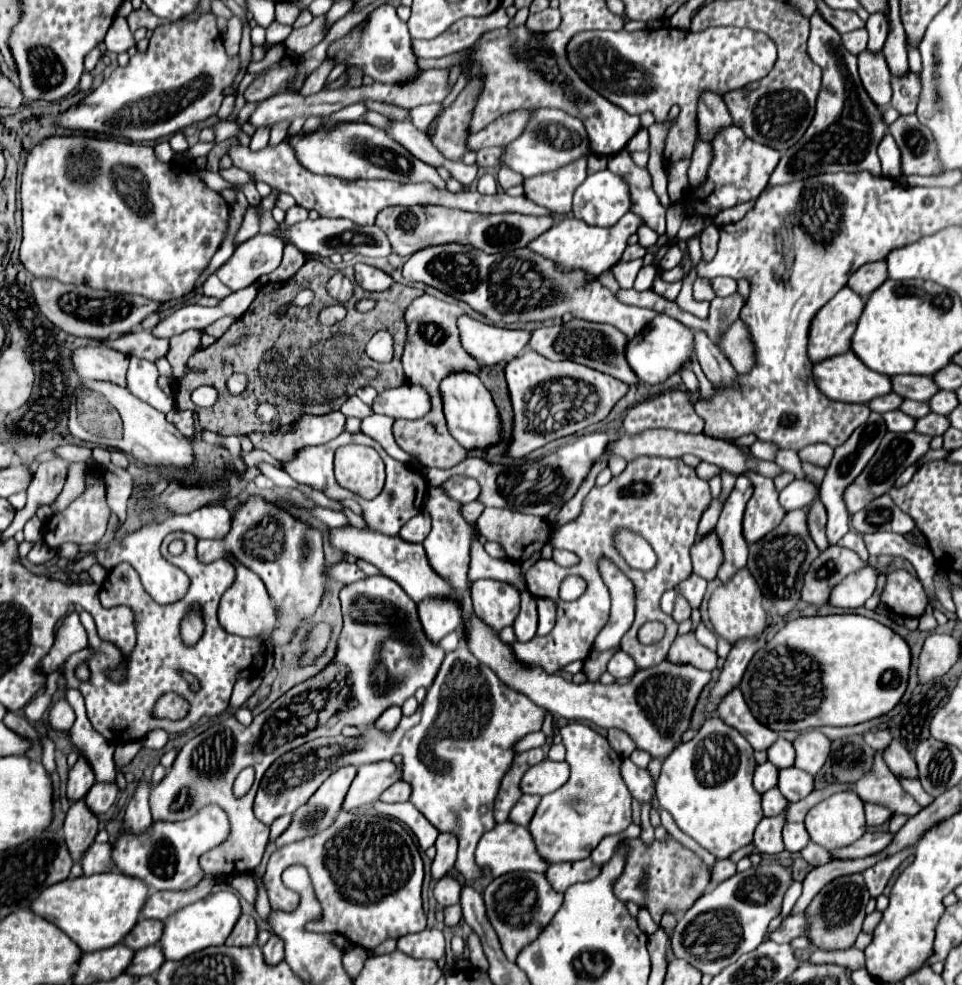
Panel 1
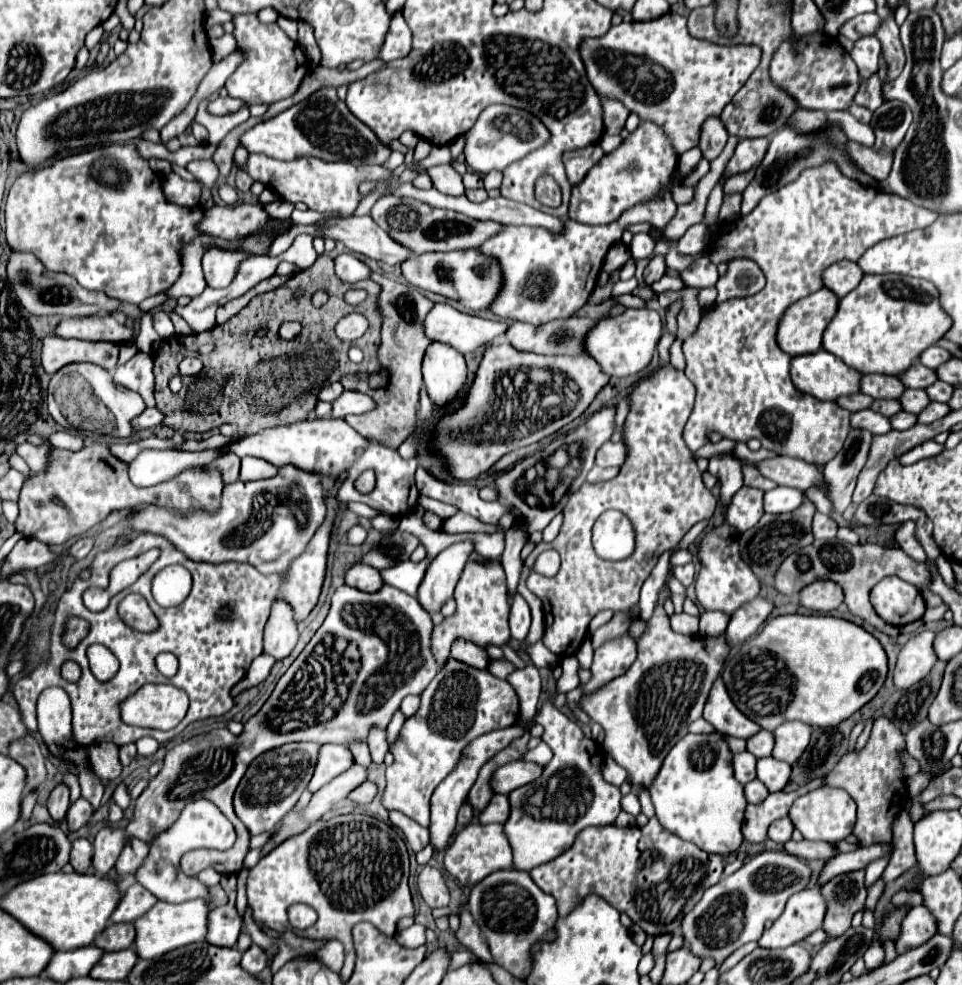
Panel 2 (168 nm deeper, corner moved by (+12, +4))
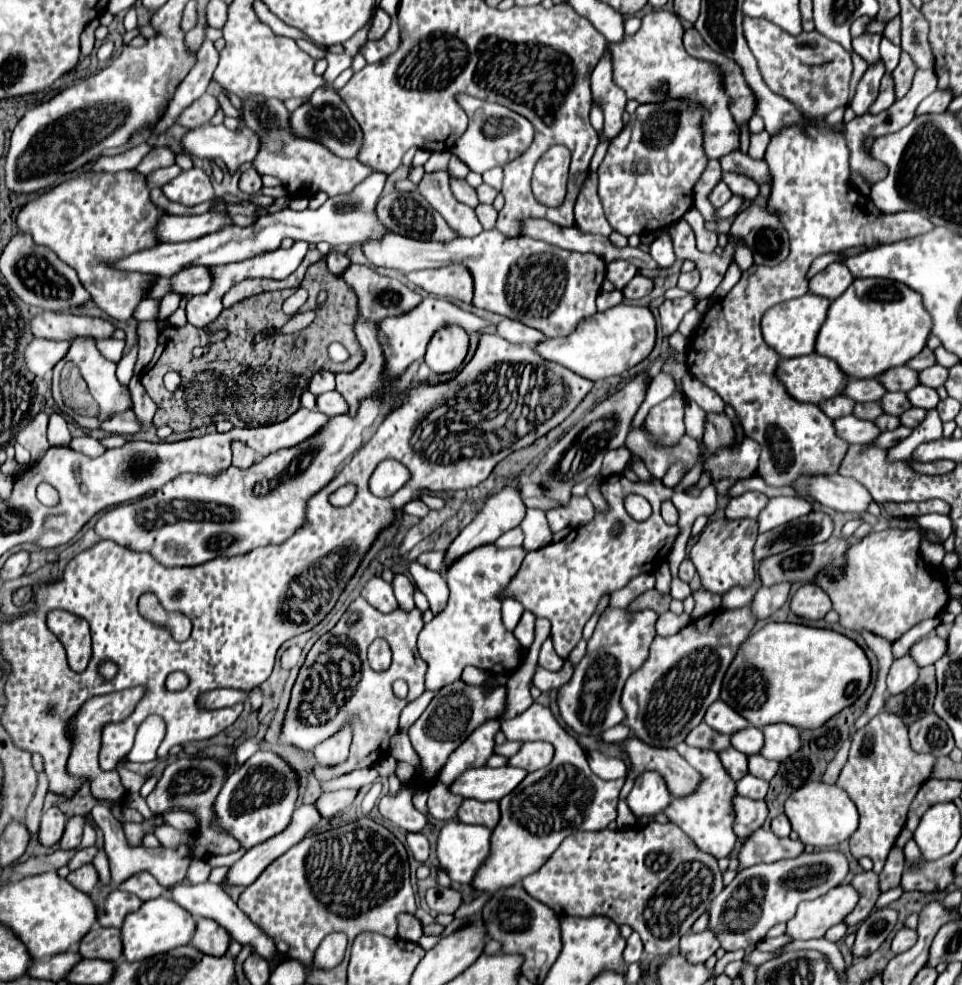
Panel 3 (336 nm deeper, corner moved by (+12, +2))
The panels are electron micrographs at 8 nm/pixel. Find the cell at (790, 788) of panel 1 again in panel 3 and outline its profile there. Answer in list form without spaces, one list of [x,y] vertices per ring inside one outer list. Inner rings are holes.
[[[749,755],[747,761],[749,761],[749,773],[753,777],[761,777],[765,781],[771,781],[773,775],[777,773],[777,767],[779,767],[777,761],[769,761],[763,755]]]

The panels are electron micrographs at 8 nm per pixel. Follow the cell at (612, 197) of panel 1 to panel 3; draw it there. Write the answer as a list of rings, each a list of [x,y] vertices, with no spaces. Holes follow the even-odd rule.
[[[665,101],[663,105],[639,105],[637,111],[633,113],[631,121],[625,125],[625,129],[615,139],[611,139],[609,149],[607,149],[607,155],[605,155],[605,159],[603,159],[597,175],[599,175],[599,197],[601,197],[601,203],[603,203],[603,209],[605,209],[605,217],[607,217],[609,225],[615,231],[619,231],[625,237],[661,231],[661,229],[669,227],[671,223],[677,223],[693,207],[693,187],[701,179],[701,175],[703,175],[703,171],[707,167],[707,161],[709,161],[707,155],[705,155],[705,149],[703,149],[703,131],[701,131],[703,113],[705,113],[703,105],[695,105],[693,101]]]

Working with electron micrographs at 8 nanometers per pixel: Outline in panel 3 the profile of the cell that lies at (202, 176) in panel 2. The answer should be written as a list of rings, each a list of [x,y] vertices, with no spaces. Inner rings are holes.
[[[171,165],[171,167],[165,167],[165,169],[157,169],[153,173],[147,175],[147,185],[149,189],[153,187],[163,187],[167,181],[171,181],[171,177],[175,177],[177,173],[181,173],[179,165]]]

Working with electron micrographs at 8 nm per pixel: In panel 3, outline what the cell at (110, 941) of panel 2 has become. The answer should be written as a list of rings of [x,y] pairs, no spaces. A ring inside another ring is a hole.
[[[93,925],[79,945],[79,955],[85,959],[103,959],[117,963],[121,959],[121,931]]]

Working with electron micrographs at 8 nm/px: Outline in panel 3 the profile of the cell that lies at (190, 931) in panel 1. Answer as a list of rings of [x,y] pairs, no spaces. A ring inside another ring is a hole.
[[[159,897],[143,903],[137,911],[129,913],[121,927],[123,957],[127,961],[139,961],[143,957],[153,957],[167,953],[179,945],[187,945],[195,933],[195,919],[183,907],[179,907],[169,897]]]

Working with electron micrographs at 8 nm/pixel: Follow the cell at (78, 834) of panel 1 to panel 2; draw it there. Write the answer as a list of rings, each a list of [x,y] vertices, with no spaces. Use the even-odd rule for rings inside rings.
[[[79,837],[79,839],[73,839],[71,841],[71,865],[75,871],[89,871],[91,867],[91,853],[93,853],[93,847],[87,839]]]

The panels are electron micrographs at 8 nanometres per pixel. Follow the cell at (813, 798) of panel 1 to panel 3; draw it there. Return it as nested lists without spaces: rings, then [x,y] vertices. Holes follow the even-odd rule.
[[[877,713],[863,729],[853,733],[847,763],[839,773],[839,787],[847,791],[859,811],[859,827],[851,835],[851,855],[869,857],[873,871],[881,873],[887,853],[907,821],[907,809],[919,787],[931,779],[935,757],[915,753],[909,745],[907,725],[895,713]]]

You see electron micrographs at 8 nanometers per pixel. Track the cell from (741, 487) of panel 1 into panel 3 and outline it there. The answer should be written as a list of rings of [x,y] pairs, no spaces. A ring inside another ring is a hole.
[[[707,413],[705,433],[703,433],[703,441],[707,443],[707,447],[715,451],[719,445],[731,445],[733,439],[735,439],[735,431],[733,431],[733,423],[729,421],[727,415],[725,413]]]

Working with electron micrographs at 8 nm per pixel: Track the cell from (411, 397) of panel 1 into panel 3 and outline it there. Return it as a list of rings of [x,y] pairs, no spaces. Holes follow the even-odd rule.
[[[331,391],[331,393],[323,393],[323,395],[317,397],[317,409],[321,413],[325,413],[327,417],[333,417],[333,415],[339,415],[339,413],[347,413],[349,407],[337,391]]]

